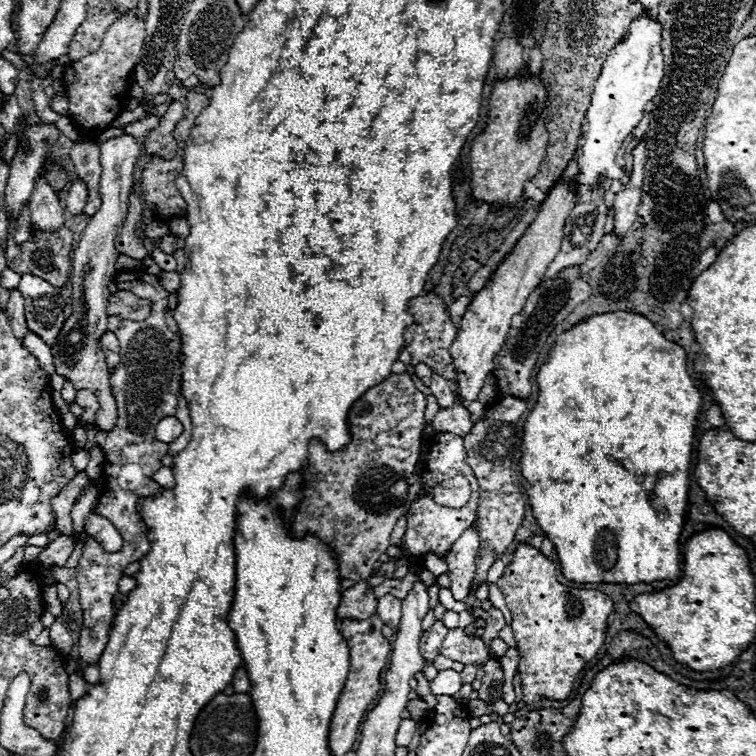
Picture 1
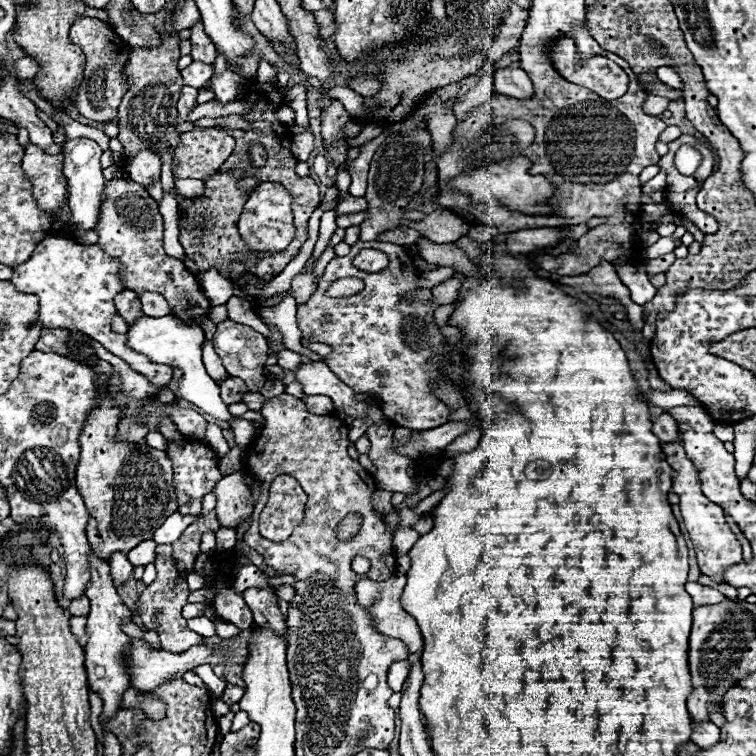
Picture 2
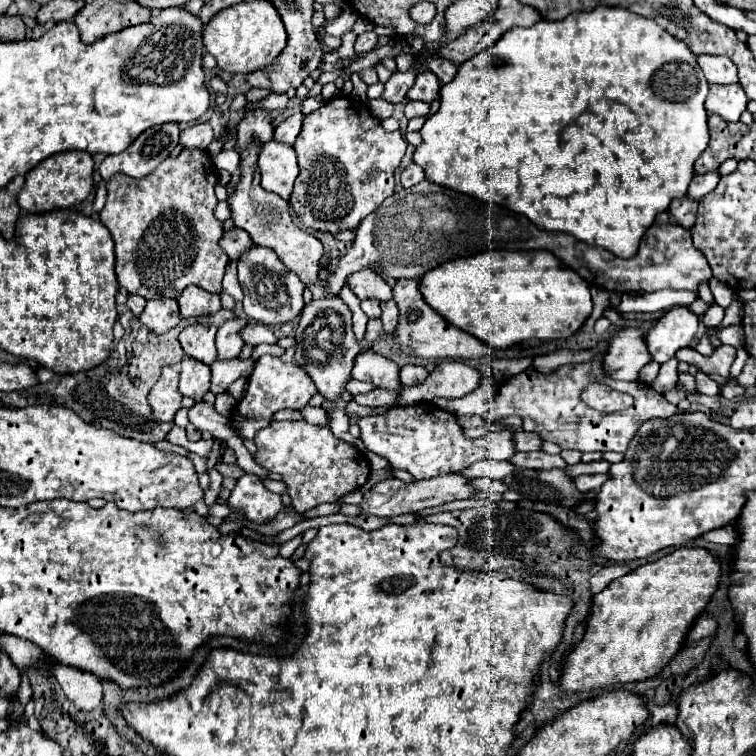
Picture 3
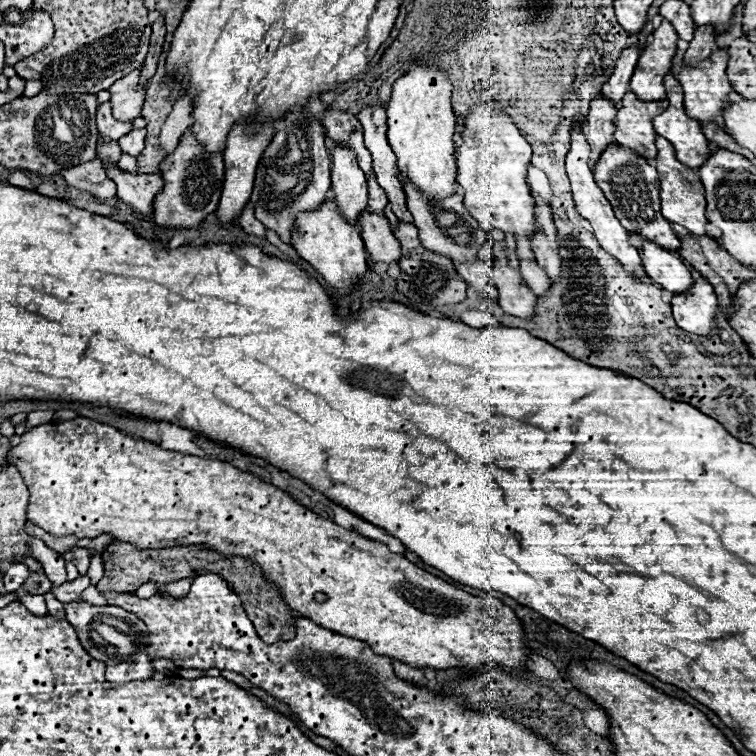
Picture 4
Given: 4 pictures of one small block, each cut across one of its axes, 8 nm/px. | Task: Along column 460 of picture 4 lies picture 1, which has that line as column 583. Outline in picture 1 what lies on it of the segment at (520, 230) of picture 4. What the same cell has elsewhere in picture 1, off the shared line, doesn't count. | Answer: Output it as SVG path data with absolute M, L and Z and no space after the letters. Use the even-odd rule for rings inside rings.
M644 12L632 22L630 36L606 56L602 72L594 82L580 146L576 150L578 172L574 176L574 182L580 188L592 190L600 182L600 176L604 176L606 180L620 180L624 176L622 168L616 162L616 156L626 136L630 136L630 132L642 120L644 108L656 96L660 80L664 76L664 56L660 52L660 40L662 26Z

